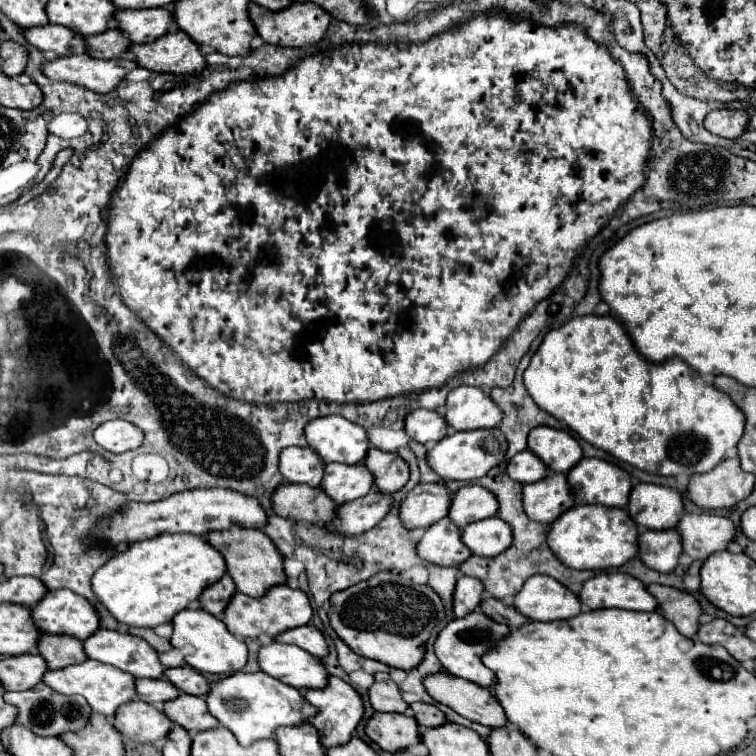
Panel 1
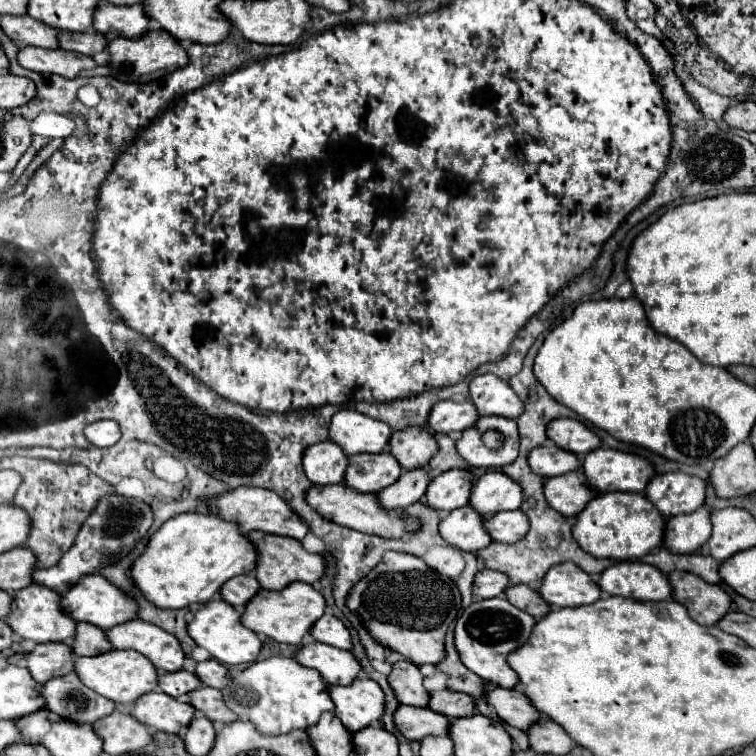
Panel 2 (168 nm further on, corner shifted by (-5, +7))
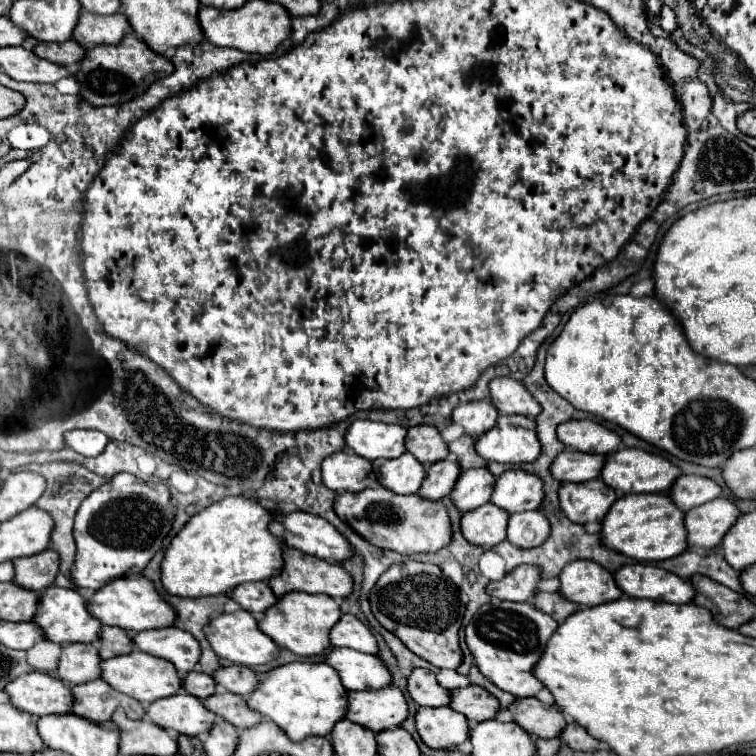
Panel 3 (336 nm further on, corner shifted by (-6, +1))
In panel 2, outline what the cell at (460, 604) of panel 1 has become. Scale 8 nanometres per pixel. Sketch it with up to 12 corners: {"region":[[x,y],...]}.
{"region":[[491,569],[475,575],[473,597],[501,597],[507,575]]}

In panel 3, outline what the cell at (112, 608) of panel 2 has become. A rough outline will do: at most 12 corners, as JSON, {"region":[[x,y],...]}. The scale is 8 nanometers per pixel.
{"region":[[144,575],[114,579],[88,611],[126,631],[172,627],[176,611]]}

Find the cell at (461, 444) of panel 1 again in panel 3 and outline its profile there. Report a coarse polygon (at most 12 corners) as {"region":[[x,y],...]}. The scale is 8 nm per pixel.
{"region":[[500,415],[476,441],[486,461],[534,463],[536,421]]}

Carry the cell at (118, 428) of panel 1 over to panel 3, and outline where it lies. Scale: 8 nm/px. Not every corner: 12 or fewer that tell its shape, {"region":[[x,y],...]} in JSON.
{"region":[[96,429],[64,433],[66,447],[96,457],[110,439]]}

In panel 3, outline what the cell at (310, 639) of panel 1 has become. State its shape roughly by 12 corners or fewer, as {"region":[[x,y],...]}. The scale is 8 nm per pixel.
{"region":[[342,615],[330,641],[378,653],[374,633],[356,615]]}

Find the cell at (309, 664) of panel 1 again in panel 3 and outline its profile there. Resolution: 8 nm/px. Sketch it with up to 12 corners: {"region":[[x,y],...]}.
{"region":[[334,649],[332,665],[348,691],[392,685],[378,655]]}

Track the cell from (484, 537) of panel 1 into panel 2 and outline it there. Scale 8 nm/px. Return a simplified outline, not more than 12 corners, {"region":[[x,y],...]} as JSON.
{"region":[[501,511],[483,521],[497,543],[517,543],[529,531],[523,511]]}

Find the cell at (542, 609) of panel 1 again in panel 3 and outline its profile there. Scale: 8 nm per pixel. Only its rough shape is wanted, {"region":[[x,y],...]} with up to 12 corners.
{"region":[[590,559],[568,563],[560,593],[584,607],[624,595]]}

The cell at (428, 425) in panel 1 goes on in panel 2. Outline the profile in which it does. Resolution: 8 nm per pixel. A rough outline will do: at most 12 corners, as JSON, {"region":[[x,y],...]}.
{"region":[[439,401],[427,421],[431,433],[453,433],[479,419],[471,401]]}

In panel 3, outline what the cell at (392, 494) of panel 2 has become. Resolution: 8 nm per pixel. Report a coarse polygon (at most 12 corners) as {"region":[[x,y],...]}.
{"region":[[452,457],[430,465],[418,491],[426,499],[446,497],[460,477]]}

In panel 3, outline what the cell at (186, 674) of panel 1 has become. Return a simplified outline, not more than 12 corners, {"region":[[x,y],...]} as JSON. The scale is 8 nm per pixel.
{"region":[[222,667],[216,683],[238,695],[252,695],[258,675],[250,667]]}

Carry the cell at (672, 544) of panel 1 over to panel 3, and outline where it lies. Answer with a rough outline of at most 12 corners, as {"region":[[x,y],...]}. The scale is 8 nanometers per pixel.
{"region":[[718,497],[686,513],[688,545],[714,549],[738,521]]}

